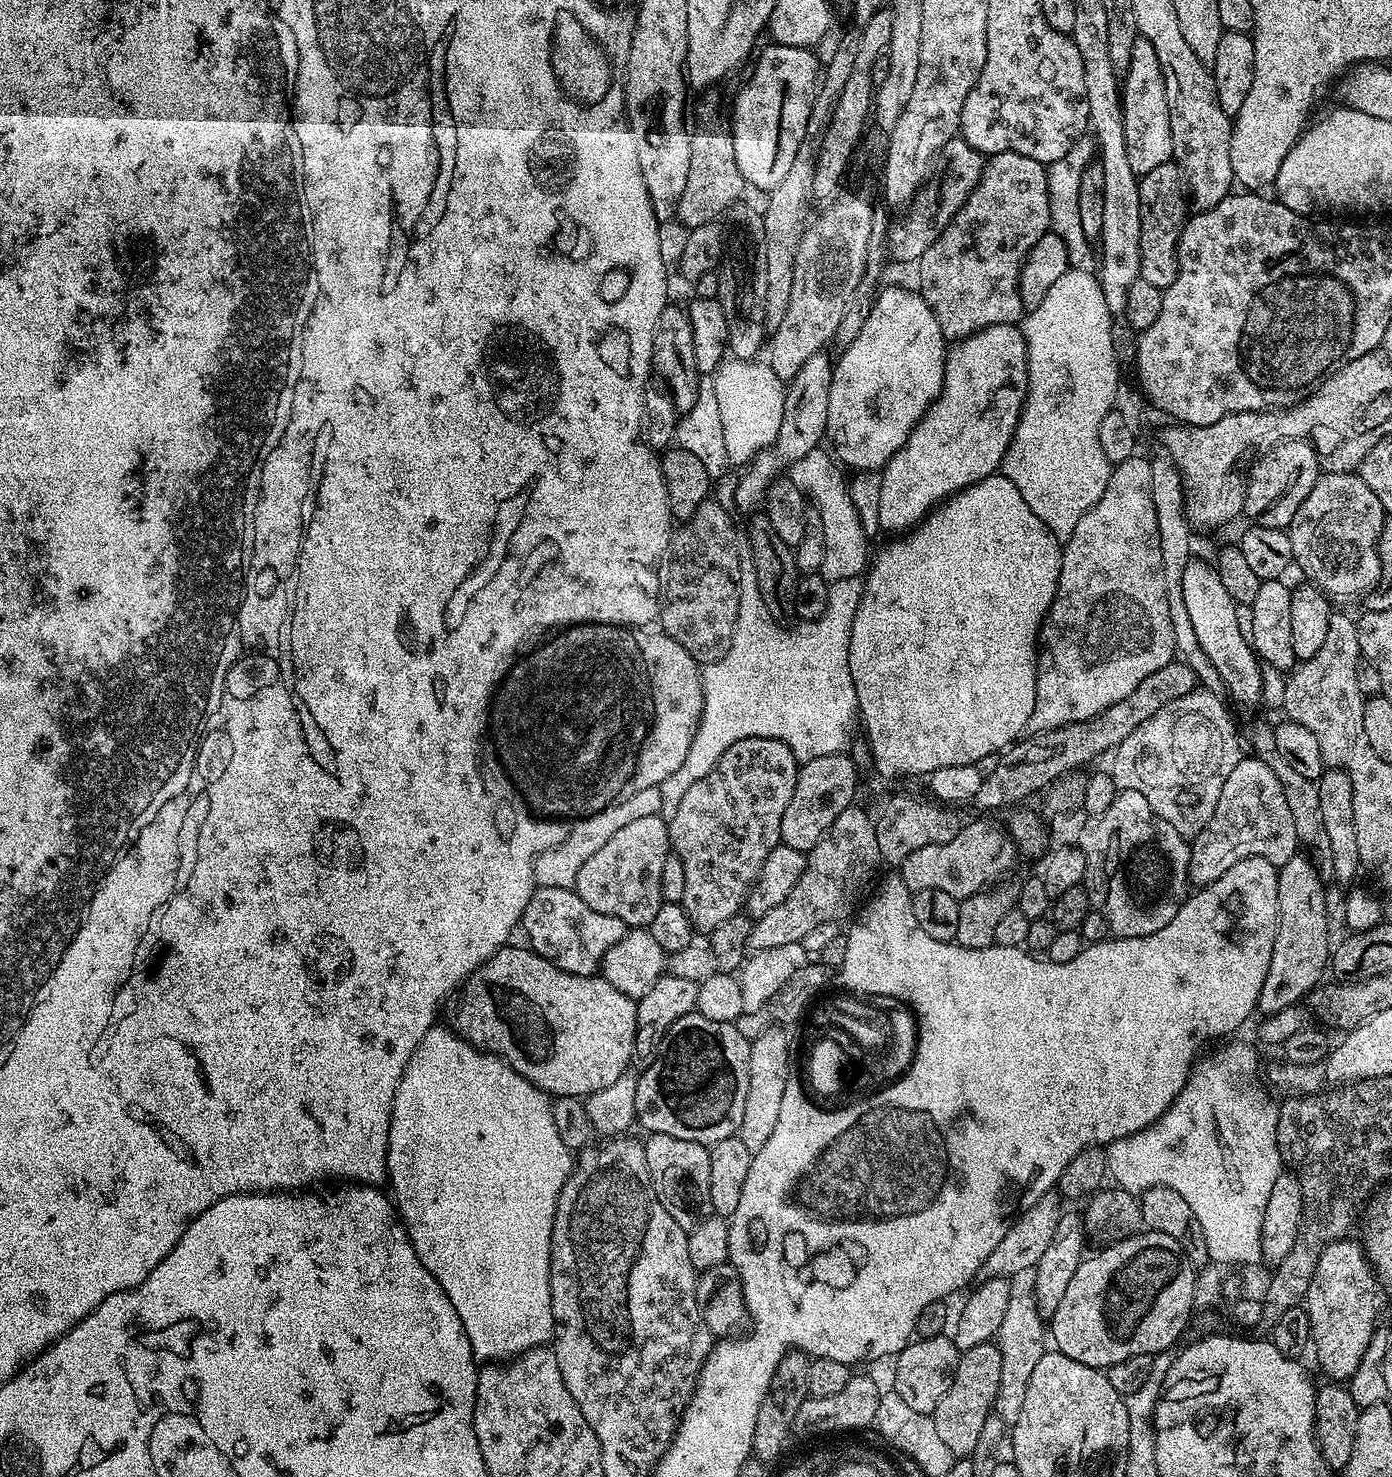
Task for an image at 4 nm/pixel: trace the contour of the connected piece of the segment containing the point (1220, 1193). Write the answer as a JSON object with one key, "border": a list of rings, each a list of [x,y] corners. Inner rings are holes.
{"border":[[[1228,1044],[1225,1048],[1220,1048],[1217,1052],[1210,1053],[1209,1056],[1201,1055],[1192,1066],[1192,1073],[1188,1075],[1186,1086],[1182,1086],[1178,1098],[1168,1107],[1166,1114],[1162,1114],[1162,1118],[1158,1118],[1155,1124],[1151,1124],[1148,1128],[1138,1130],[1121,1140],[1115,1140],[1113,1144],[1109,1144],[1104,1148],[1104,1157],[1108,1163],[1108,1176],[1111,1179],[1116,1179],[1113,1180],[1115,1187],[1124,1188],[1127,1192],[1133,1194],[1139,1194],[1145,1192],[1148,1188],[1153,1188],[1157,1184],[1158,1186],[1166,1186],[1170,1190],[1178,1190],[1178,1194],[1182,1194],[1182,1198],[1186,1198],[1190,1210],[1194,1210],[1194,1218],[1198,1218],[1198,1226],[1202,1226],[1202,1234],[1206,1238],[1208,1259],[1212,1262],[1228,1260],[1231,1258],[1232,1252],[1259,1253],[1262,1218],[1266,1214],[1268,1195],[1276,1179],[1282,1175],[1280,1147],[1276,1141],[1276,1117],[1278,1110],[1274,1104],[1272,1107],[1271,1102],[1266,1097],[1260,1096],[1256,1092],[1256,1084],[1251,1080],[1255,1074],[1256,1052],[1248,1044]]]}

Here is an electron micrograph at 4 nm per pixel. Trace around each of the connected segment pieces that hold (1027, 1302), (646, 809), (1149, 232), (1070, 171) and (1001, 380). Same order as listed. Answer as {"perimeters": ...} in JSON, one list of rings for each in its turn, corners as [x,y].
{"perimeters":[[[[1014,1294],[1010,1298],[1010,1306],[1006,1306],[1006,1314],[1002,1317],[1002,1326],[998,1326],[998,1334],[994,1342],[999,1346],[1002,1354],[1002,1378],[998,1378],[994,1412],[1000,1416],[1004,1425],[1011,1426],[1018,1422],[1018,1414],[1022,1414],[1026,1386],[1030,1386],[1034,1366],[1038,1366],[1038,1358],[1042,1358],[1046,1350],[1046,1320],[1040,1315],[1035,1295]]],[[[659,788],[650,790],[638,790],[634,798],[619,799],[616,803],[606,806],[606,810],[598,810],[598,814],[577,819],[568,829],[568,837],[553,848],[545,848],[536,856],[534,862],[534,878],[541,888],[570,888],[575,889],[578,870],[597,852],[622,830],[629,822],[635,822],[637,818],[650,818],[659,816],[662,810],[662,794]]],[[[1173,161],[1162,163],[1155,170],[1142,176],[1139,184],[1140,229],[1140,279],[1158,286],[1161,290],[1173,284],[1177,277],[1177,242],[1188,219],[1188,200],[1184,189],[1183,175]]],[[[1085,134],[1080,137],[1078,142],[1067,145],[1066,151],[1068,153],[1065,156],[1058,157],[1052,165],[1049,163],[1046,168],[1050,218],[1052,219],[1051,231],[1055,232],[1058,238],[1062,238],[1064,243],[1062,252],[1063,255],[1068,255],[1068,262],[1066,262],[1068,268],[1095,273],[1098,268],[1098,256],[1085,231],[1082,230],[1081,214],[1078,211],[1078,194],[1084,169],[1093,163],[1098,149],[1095,139],[1091,135]]],[[[990,326],[953,343],[944,357],[944,385],[928,413],[913,428],[906,442],[882,469],[876,520],[892,534],[904,534],[916,527],[928,513],[955,492],[993,475],[1003,465],[1004,455],[1016,433],[1024,399],[1028,396],[1028,344],[1019,327]]]]}

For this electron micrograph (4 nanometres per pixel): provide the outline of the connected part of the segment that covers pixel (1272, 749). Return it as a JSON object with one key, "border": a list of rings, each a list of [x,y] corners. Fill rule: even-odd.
{"border":[[[1260,724],[1254,727],[1250,732],[1250,744],[1255,759],[1258,759],[1270,770],[1274,776],[1282,783],[1282,790],[1286,799],[1286,806],[1289,807],[1291,817],[1294,818],[1294,828],[1297,841],[1304,847],[1309,848],[1307,851],[1311,854],[1313,864],[1316,865],[1317,873],[1321,879],[1327,880],[1333,877],[1333,854],[1330,851],[1330,838],[1327,837],[1325,828],[1322,826],[1321,803],[1318,794],[1320,793],[1319,785],[1302,774],[1296,773],[1291,769],[1282,756],[1278,754],[1277,747],[1274,746],[1273,727],[1271,725]]]}

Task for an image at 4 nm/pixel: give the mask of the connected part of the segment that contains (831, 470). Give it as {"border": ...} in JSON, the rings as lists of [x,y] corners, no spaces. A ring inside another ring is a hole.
{"border":[[[823,447],[815,448],[809,454],[803,455],[798,462],[789,465],[788,479],[807,496],[823,522],[824,558],[818,571],[819,575],[827,583],[840,584],[865,571],[868,562],[866,538],[858,510],[841,472],[843,469],[833,455],[825,450]]]}

